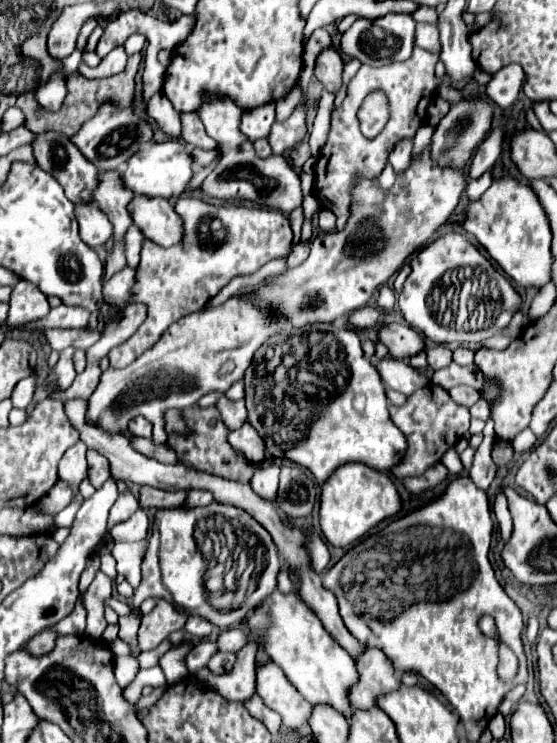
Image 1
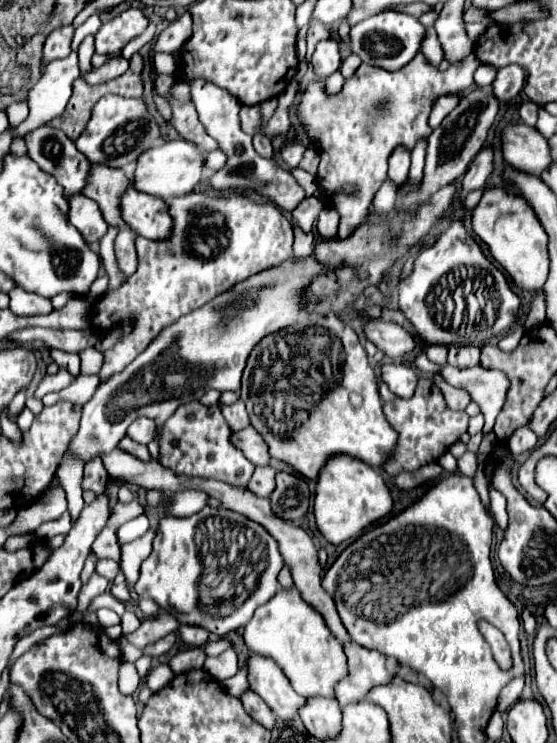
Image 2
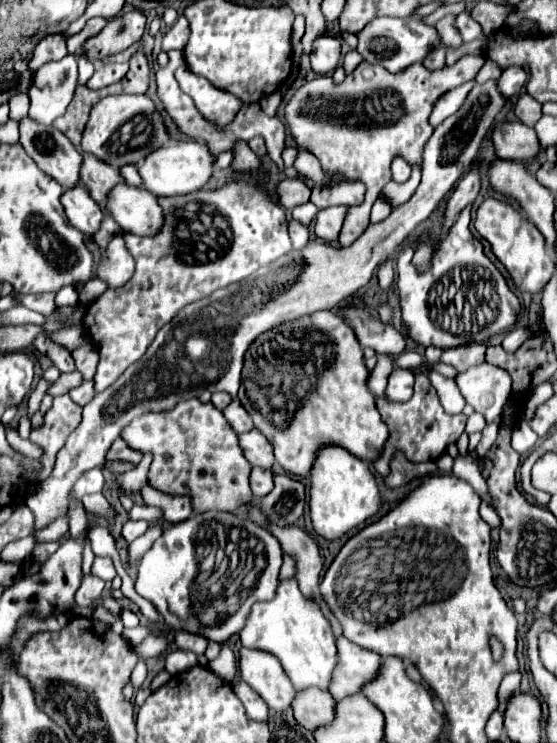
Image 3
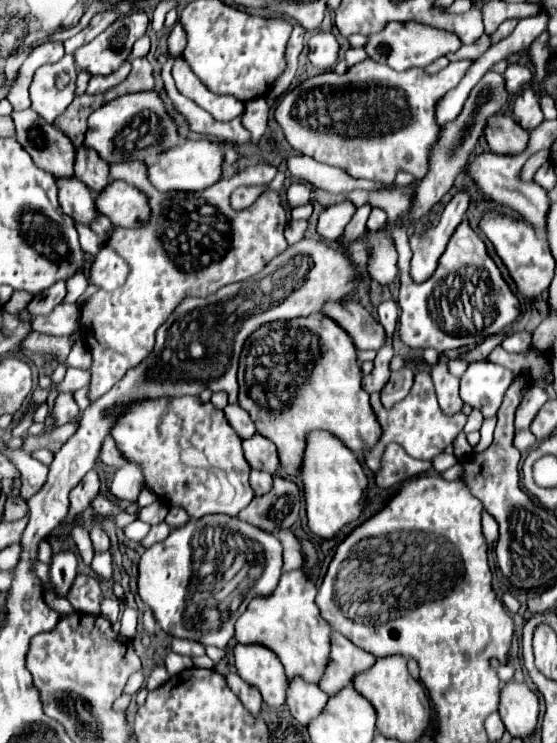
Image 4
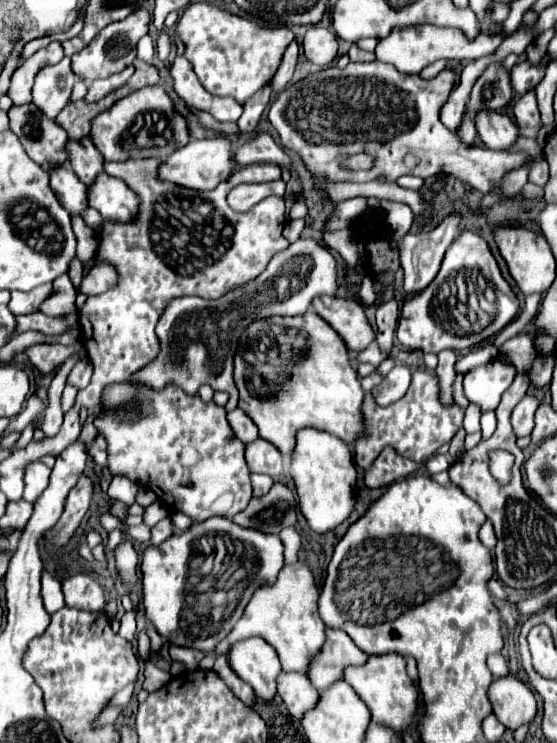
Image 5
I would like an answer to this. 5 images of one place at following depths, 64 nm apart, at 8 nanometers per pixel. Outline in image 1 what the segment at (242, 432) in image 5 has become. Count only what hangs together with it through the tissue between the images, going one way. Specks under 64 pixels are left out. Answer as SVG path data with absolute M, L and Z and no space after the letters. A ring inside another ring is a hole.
M220 398L218 400L218 410L220 410L220 414L222 414L222 420L224 420L224 424L230 428L230 430L238 430L238 428L242 428L242 424L248 420L246 418L246 408L244 408L244 402L242 400L238 400L238 402L230 402L228 398Z

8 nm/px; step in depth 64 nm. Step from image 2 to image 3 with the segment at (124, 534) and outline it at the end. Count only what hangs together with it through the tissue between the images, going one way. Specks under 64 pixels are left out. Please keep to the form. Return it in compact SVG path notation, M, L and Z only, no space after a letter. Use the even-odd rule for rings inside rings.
M128 520L128 522L124 524L124 528L122 528L122 536L126 538L126 542L132 542L134 538L142 536L146 528L148 528L148 524L146 524L144 520L138 520L138 522L134 522L134 520Z

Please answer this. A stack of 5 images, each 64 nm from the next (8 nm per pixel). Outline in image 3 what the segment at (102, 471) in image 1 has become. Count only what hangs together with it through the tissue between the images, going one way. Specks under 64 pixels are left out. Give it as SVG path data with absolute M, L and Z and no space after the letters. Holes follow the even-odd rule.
M92 468L92 470L84 472L84 476L74 484L74 488L72 488L72 496L74 496L76 500L82 500L82 496L86 496L86 494L102 492L102 488L104 488L102 468Z

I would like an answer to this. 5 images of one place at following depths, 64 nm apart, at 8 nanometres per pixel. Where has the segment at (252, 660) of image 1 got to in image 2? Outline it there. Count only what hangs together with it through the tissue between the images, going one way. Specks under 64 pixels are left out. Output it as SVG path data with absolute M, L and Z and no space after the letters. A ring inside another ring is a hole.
M242 666L242 670L238 670L238 672L236 672L236 676L232 676L232 678L228 678L228 680L224 680L222 684L224 684L224 688L228 688L228 692L232 692L232 696L240 696L240 692L248 690L248 680L246 680L244 666Z

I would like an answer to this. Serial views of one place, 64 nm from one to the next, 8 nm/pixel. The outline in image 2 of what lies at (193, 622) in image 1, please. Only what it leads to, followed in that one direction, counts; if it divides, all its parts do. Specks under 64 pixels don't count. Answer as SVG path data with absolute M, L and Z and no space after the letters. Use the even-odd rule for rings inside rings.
M180 626L178 628L178 634L180 634L180 640L188 646L196 646L196 648L202 648L206 642L208 642L208 632L204 632L202 628L188 628L188 626Z

